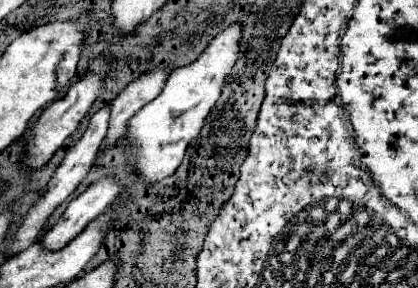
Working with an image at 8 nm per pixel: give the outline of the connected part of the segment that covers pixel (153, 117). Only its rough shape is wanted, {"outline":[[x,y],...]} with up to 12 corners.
{"outline":[[242,23],[128,123],[146,183],[172,175],[240,57]]}

